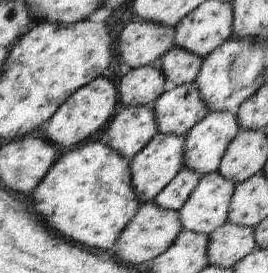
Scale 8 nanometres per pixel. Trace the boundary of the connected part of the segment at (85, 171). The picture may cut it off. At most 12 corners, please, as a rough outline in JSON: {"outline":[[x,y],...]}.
{"outline":[[97,141],[29,193],[59,236],[111,254],[141,207],[130,160]]}

